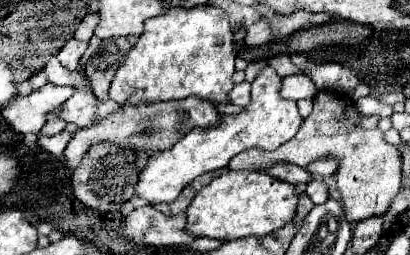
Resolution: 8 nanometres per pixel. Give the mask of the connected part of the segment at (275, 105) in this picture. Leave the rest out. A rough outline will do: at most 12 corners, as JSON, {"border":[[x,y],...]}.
{"border":[[271,66],[241,114],[193,128],[149,158],[135,194],[169,204],[247,148],[275,150],[301,128]]}

